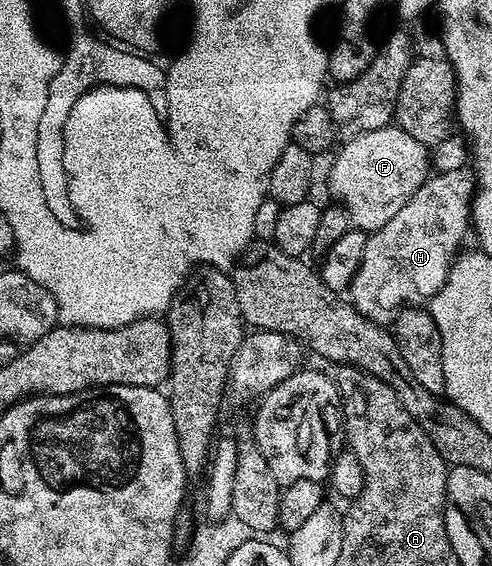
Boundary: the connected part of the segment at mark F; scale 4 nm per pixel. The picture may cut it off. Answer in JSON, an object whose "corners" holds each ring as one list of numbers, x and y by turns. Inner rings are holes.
{"corners":[[392,123,377,131,358,133,338,146,339,154,327,173,327,185,336,202,347,212,352,226,370,235,376,233,419,190,429,176,432,158,428,146,417,143,398,124]]}

